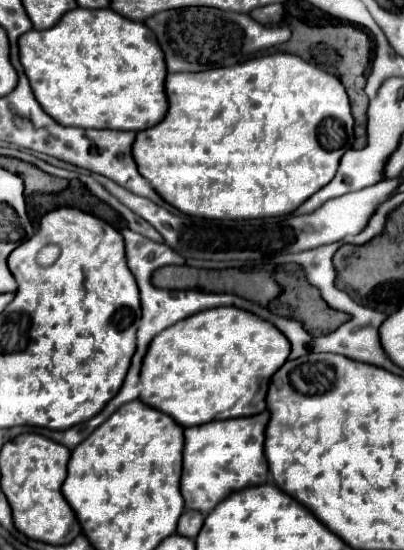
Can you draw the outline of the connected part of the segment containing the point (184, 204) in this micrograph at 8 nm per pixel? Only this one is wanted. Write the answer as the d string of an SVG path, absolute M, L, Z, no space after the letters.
M273 53L273 55L255 57L231 67L223 67L223 69L169 73L165 81L165 91L169 99L169 111L159 125L137 133L137 139L133 143L133 157L139 167L139 173L153 185L153 189L169 205L177 207L181 213L187 213L187 215L195 215L203 219L255 219L255 217L263 219L263 217L291 215L301 203L305 203L313 193L323 189L335 177L339 159L353 145L353 115L349 109L349 97L345 93L343 83L335 75L315 65L309 65L299 55Z

